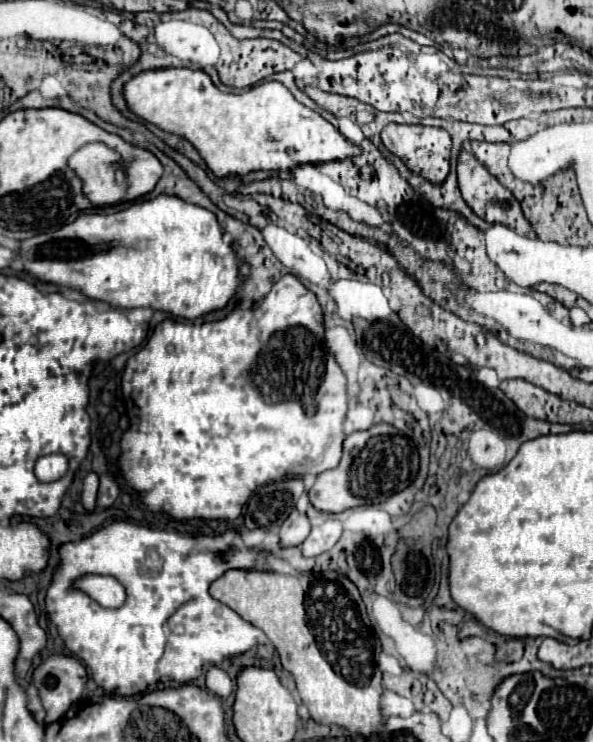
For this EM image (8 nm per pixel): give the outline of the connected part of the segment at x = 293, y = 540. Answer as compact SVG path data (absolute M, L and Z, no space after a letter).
M293 510L289 514L289 518L281 524L281 530L279 530L279 544L283 548L289 548L289 546L299 546L307 534L311 530L311 524L307 520L305 514L299 514L297 510Z

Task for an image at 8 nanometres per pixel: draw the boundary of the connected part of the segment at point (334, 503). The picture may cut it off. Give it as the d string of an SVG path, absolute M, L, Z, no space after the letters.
M375 424L369 430L353 432L343 442L343 458L337 468L317 476L309 490L309 502L321 512L343 512L363 504L385 502L391 494L405 490L417 476L419 454L411 438L391 424Z

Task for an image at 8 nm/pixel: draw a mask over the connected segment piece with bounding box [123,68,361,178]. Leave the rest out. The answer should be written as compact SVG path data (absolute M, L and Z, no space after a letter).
M161 68L141 72L125 82L123 98L135 116L165 132L185 136L207 168L219 178L253 170L291 170L299 164L345 160L361 152L359 146L347 142L337 128L297 102L275 80L265 80L241 94L231 94L221 92L203 70Z

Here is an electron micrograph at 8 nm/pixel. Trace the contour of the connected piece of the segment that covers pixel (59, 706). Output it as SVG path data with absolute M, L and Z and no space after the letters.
M53 654L33 672L33 684L39 690L47 712L45 724L57 722L67 708L81 696L87 672L77 658Z

